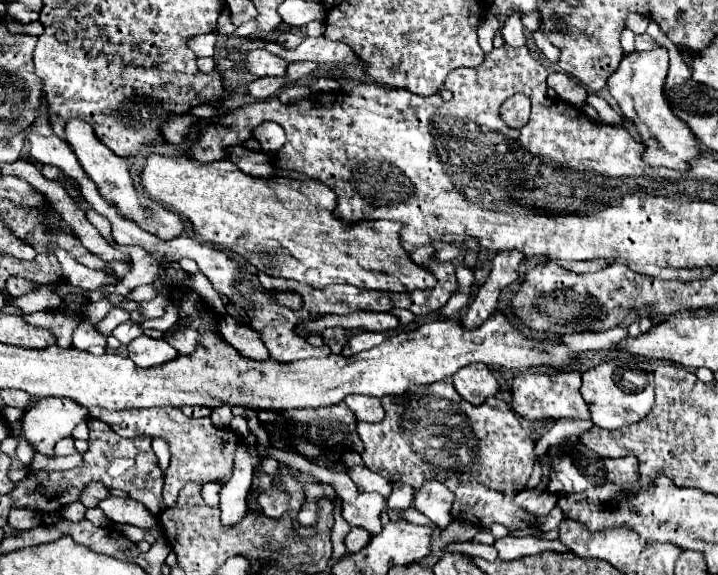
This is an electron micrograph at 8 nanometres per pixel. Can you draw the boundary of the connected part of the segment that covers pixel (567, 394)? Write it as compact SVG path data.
M554 370L554 372L522 372L512 382L512 410L526 420L546 418L580 418L590 420L590 412L580 393L581 373L578 370Z

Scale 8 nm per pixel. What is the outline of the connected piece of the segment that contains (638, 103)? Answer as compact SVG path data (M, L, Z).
M656 44L648 52L630 52L620 60L620 66L608 76L608 90L616 98L622 116L638 126L646 142L646 162L650 166L668 166L684 170L686 162L698 158L698 140L690 134L690 128L678 120L666 98L664 98L664 78L668 74L668 48Z

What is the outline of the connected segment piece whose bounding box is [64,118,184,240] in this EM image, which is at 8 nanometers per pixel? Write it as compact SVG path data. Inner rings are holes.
M70 118L70 120L66 122L66 126L64 126L64 136L66 136L66 142L74 148L74 152L76 152L76 156L78 156L82 168L86 170L86 174L96 182L98 192L102 194L102 198L116 202L116 206L120 206L120 212L122 212L126 218L134 220L136 224L140 224L140 228L144 228L146 232L156 234L156 236L160 236L160 238L164 238L164 240L172 240L172 238L176 238L176 236L182 234L184 224L180 222L178 214L172 212L170 208L162 206L160 202L148 198L146 194L138 194L138 192L136 192L134 182L132 182L132 178L130 178L130 172L128 172L126 160L120 158L120 156L116 156L110 148L106 148L106 146L98 140L94 128L92 128L88 122L84 122L84 120L80 120L80 118Z

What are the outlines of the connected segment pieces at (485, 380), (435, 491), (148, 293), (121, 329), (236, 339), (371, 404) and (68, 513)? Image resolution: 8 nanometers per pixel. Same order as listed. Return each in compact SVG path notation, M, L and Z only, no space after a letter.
M470 364L460 368L454 376L454 388L456 392L470 404L478 406L488 396L494 396L498 392L498 380L494 378L492 370L486 364Z
M426 482L422 488L416 490L416 508L426 514L436 526L448 528L448 524L454 522L452 516L452 502L454 494L444 488L440 482Z
M141 285L133 289L132 292L126 296L126 298L136 302L142 302L150 301L156 295L157 293L152 285Z
M128 320L128 322L120 324L118 328L114 328L114 330L112 330L112 336L114 336L114 338L118 338L124 346L126 346L128 342L132 342L132 338L138 338L140 334L142 334L140 324L136 324L136 322L132 322L132 320Z
M224 316L222 324L220 324L220 332L222 332L222 338L230 346L240 350L240 354L244 354L252 360L268 360L270 358L268 348L262 342L262 334L258 334L248 324L238 324L232 316Z
M350 394L348 398L344 398L344 402L354 412L358 422L382 422L386 416L380 398Z
M74 502L72 506L64 506L62 516L72 520L72 522L78 522L78 520L82 520L86 516L86 506L82 502Z

